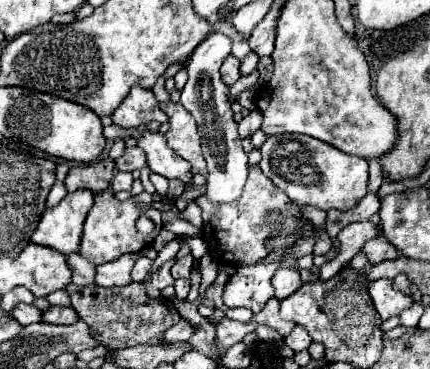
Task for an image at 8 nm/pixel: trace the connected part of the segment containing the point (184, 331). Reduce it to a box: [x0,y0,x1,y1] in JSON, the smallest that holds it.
[164,320,194,342]

